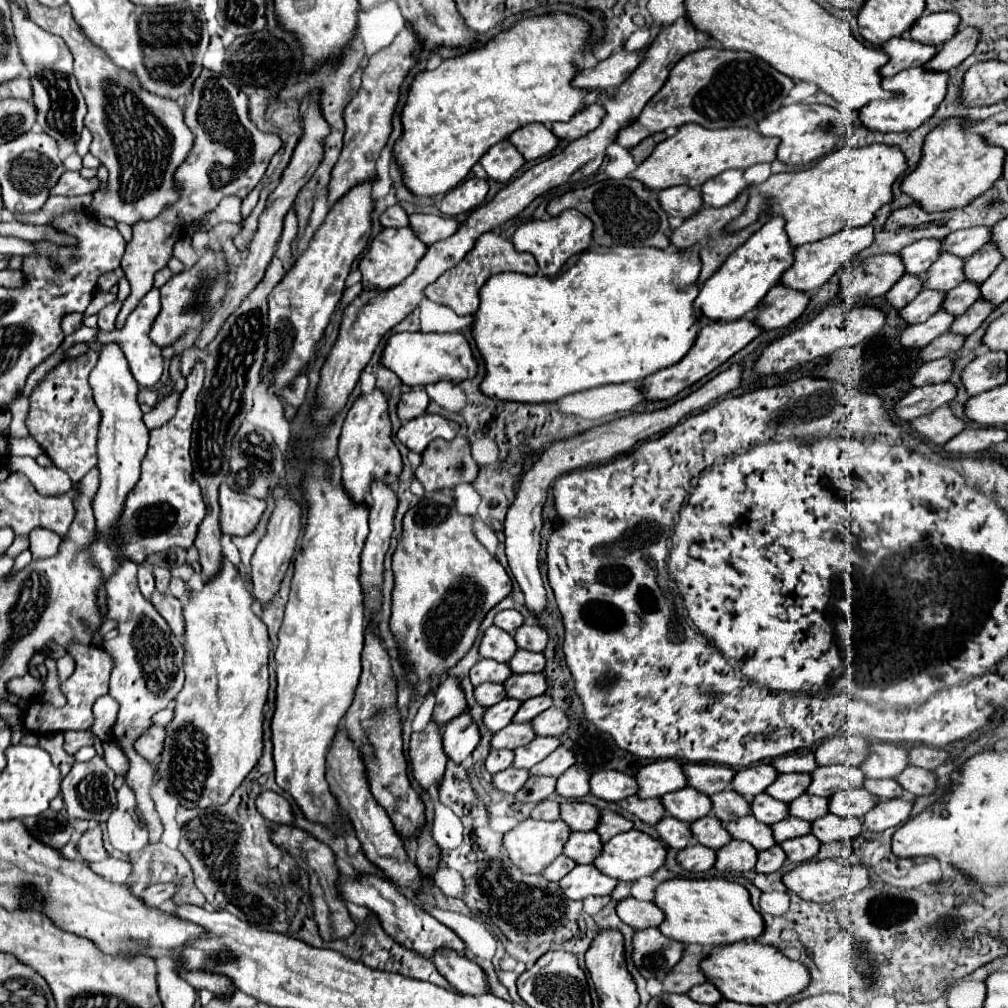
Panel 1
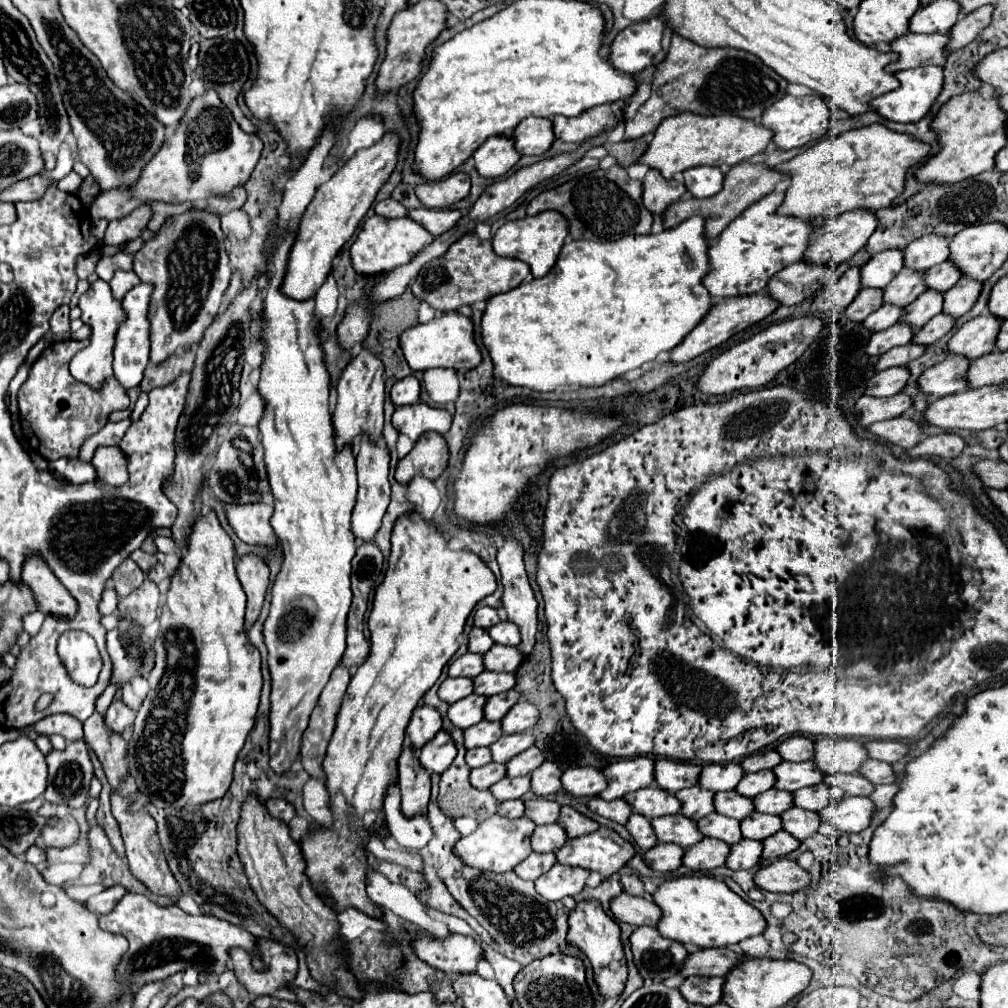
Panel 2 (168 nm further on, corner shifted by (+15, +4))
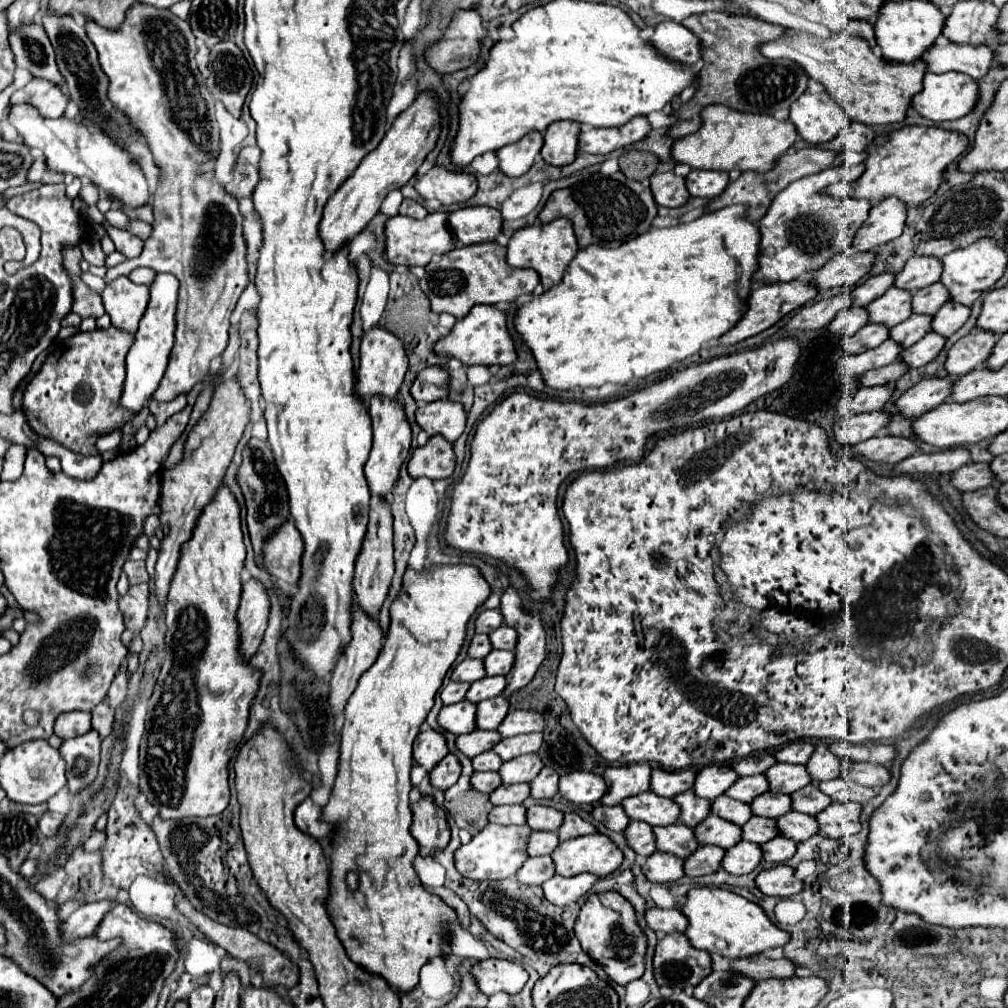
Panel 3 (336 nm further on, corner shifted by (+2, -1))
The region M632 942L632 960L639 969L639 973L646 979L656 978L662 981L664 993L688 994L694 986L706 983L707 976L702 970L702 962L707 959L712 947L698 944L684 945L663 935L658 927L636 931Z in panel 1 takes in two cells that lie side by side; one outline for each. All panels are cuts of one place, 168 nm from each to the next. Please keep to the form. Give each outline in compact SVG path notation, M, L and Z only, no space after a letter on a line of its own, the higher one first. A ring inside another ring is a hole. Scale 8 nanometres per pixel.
M658 927L636 931L632 942L632 960L646 979L663 981L686 951L686 945L663 935Z
M687 944L681 961L662 981L664 993L688 994L694 986L706 983L707 976L702 970L702 962L712 949L698 944Z

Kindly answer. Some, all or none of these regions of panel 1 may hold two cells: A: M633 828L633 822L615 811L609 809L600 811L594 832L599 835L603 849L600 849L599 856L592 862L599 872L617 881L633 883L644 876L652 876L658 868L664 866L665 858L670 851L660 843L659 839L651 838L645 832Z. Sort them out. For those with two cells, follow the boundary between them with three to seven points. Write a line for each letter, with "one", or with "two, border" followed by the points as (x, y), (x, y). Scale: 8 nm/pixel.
A: two, border (632, 829), (620, 831), (603, 843)

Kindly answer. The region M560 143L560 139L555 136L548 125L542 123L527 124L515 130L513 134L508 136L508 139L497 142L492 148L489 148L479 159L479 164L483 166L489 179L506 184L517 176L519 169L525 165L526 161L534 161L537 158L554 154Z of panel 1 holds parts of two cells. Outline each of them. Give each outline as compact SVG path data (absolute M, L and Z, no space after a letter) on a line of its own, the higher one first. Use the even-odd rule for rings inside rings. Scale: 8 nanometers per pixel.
M542 123L527 124L515 130L508 136L508 141L512 142L523 154L525 161L534 161L543 156L548 157L557 152L561 143L550 127Z
M508 139L497 142L479 159L489 179L505 184L517 176L525 163L523 154Z

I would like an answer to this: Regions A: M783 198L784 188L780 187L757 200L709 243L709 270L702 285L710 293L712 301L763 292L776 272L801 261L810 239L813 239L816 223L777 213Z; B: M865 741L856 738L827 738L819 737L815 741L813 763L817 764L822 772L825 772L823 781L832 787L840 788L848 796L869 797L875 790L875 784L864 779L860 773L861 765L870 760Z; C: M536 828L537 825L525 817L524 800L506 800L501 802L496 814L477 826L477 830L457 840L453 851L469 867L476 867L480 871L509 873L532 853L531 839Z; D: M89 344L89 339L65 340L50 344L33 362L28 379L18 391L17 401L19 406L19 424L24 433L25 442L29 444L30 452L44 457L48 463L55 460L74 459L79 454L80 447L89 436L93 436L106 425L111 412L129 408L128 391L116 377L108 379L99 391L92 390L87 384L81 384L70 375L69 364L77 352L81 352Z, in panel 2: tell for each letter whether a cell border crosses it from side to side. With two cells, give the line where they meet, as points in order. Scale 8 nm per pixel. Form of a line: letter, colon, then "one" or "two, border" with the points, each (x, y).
A: one
B: two, border (825, 774), (836, 772), (858, 774)
C: two, border (497, 814), (512, 818), (524, 817)
D: one

